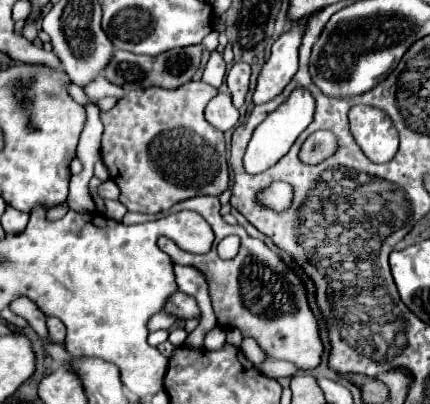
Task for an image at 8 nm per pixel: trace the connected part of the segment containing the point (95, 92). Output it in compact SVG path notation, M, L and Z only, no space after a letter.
M98 77L96 81L92 81L86 89L84 89L84 93L92 99L92 101L98 101L98 99L102 99L102 97L116 97L116 99L120 99L120 97L124 97L124 89L120 89L118 85L112 85L108 79L104 79L104 77Z

